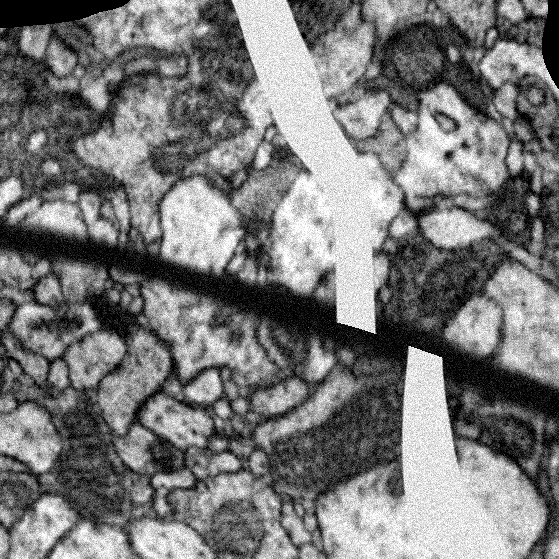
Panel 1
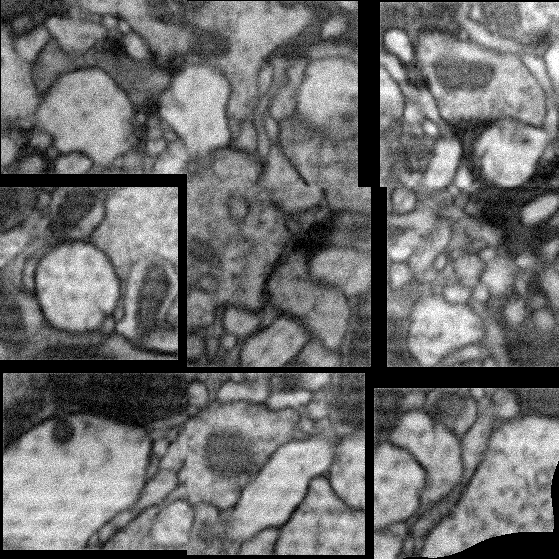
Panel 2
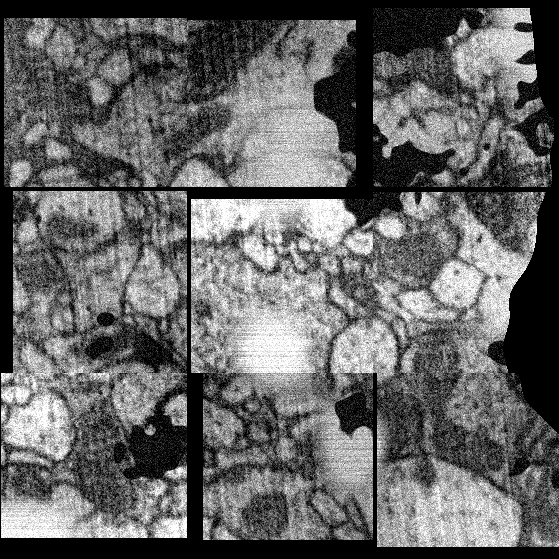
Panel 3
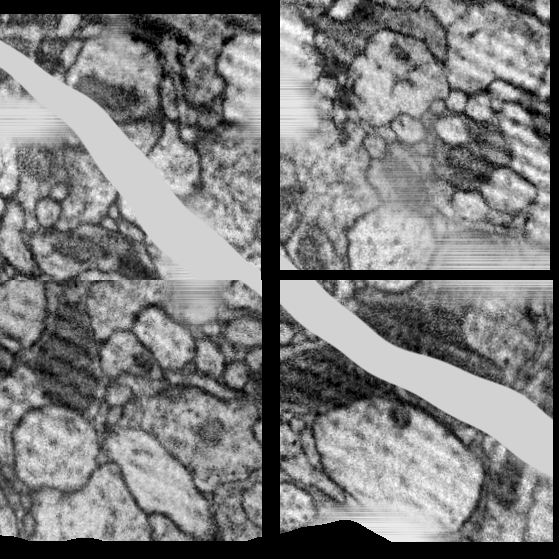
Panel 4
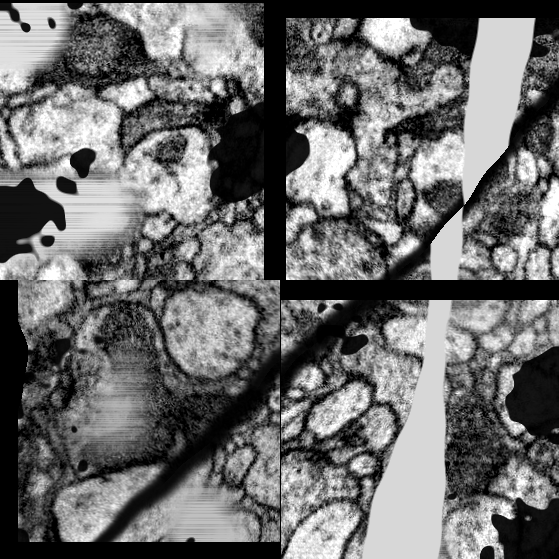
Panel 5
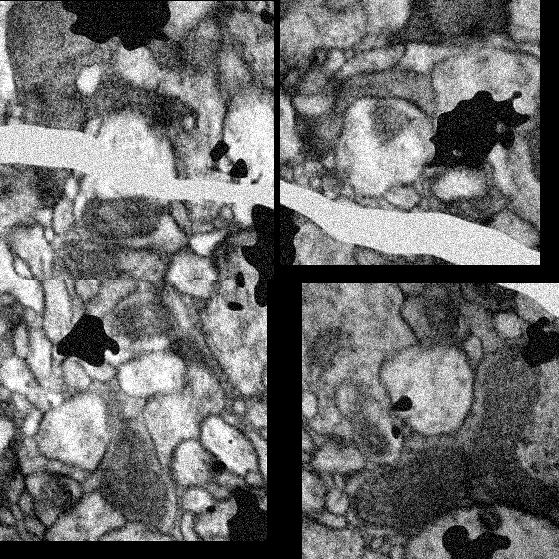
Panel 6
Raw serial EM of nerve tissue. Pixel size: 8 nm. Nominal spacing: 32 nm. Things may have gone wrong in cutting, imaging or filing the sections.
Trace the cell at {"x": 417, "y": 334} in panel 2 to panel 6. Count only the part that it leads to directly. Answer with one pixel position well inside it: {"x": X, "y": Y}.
{"x": 79, "y": 431}

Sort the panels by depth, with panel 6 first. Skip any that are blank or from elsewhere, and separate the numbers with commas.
6, 5, 4, 3, 2, 1

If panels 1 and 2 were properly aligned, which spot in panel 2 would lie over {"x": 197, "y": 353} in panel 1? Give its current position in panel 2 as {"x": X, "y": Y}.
{"x": 241, "y": 285}

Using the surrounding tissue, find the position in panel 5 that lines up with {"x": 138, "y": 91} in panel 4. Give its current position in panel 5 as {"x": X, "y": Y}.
{"x": 439, "y": 191}

